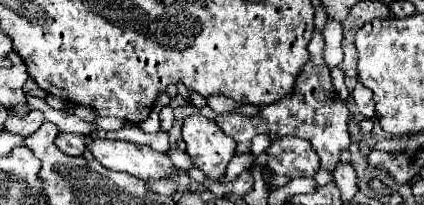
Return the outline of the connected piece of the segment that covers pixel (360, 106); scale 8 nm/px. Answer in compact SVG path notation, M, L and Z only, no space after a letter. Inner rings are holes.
M357 81L357 85L355 85L355 89L353 89L353 101L355 101L357 111L359 111L363 117L367 117L367 119L375 117L375 105L373 105L373 97L371 97L369 89L365 89L365 87L363 87L359 81Z

